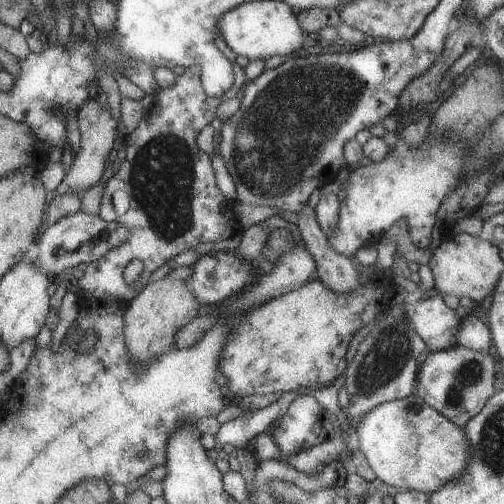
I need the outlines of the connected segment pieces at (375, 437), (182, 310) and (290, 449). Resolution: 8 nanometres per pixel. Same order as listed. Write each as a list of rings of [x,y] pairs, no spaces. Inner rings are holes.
[[[412,394],[395,401],[385,402],[359,418],[356,424],[359,448],[369,460],[377,478],[404,490],[433,493],[450,481],[458,479],[466,470],[471,457],[470,443],[465,432],[455,422],[447,419],[435,408],[428,406],[418,394]]]
[[[161,280],[147,284],[125,304],[125,339],[134,363],[149,361],[175,346],[176,333],[198,314],[201,304],[185,280]]]
[[[311,394],[300,395],[293,400],[287,411],[279,419],[274,420],[266,432],[278,445],[280,452],[287,457],[331,440],[338,433],[336,423],[328,418],[323,406]]]

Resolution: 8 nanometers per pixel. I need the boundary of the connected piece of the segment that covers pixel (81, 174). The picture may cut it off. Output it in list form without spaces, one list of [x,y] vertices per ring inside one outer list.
[[[89,98],[77,110],[79,120],[79,132],[81,133],[81,147],[75,155],[70,170],[60,182],[56,191],[51,194],[65,195],[76,193],[82,198],[86,191],[107,176],[105,163],[108,160],[114,140],[116,138],[117,123],[110,114],[110,108],[102,108],[95,98]]]

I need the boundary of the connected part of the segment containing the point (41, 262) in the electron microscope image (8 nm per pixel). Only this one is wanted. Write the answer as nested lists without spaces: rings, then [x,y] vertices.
[[[78,212],[62,217],[52,224],[46,224],[36,239],[39,253],[32,262],[46,274],[61,274],[71,271],[81,262],[92,262],[104,256],[109,250],[127,242],[129,228],[123,224],[102,220],[99,215]]]

